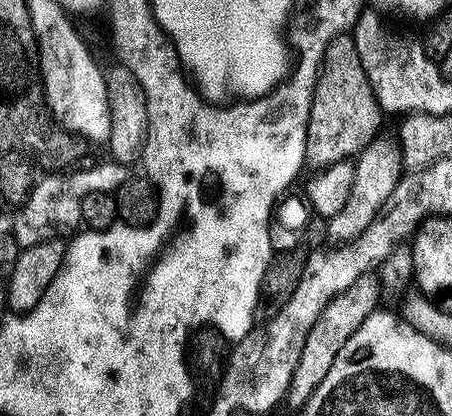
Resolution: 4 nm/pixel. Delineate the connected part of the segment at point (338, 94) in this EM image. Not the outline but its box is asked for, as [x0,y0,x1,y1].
[307,36,385,171]

